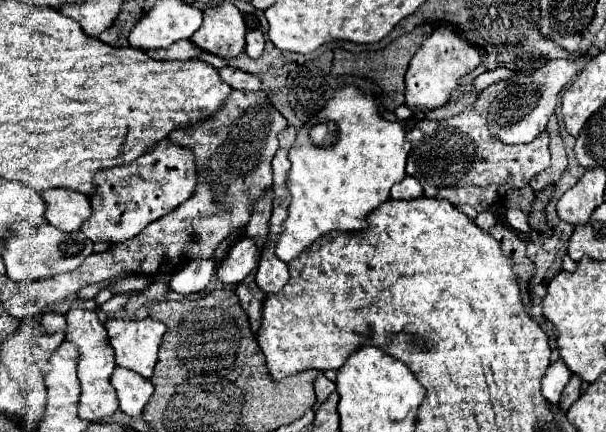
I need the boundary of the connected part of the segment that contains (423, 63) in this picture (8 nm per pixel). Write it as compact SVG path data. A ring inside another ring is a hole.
M441 24L411 58L409 70L405 74L405 106L413 110L431 110L447 104L451 92L459 86L459 78L473 72L479 64L479 50L473 48L467 40L459 38L451 26Z

